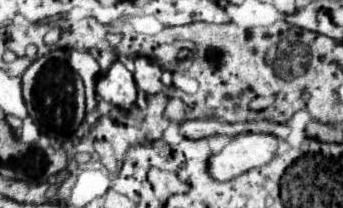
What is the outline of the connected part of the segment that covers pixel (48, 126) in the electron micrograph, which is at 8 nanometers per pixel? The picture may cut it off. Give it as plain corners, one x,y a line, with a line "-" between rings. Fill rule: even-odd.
53,50
51,54
37,58
23,74
23,98
29,116
41,132
53,132
57,138
71,138
85,118
85,84
81,74
69,66
75,57
80,57
80,51
67,54
67,50

